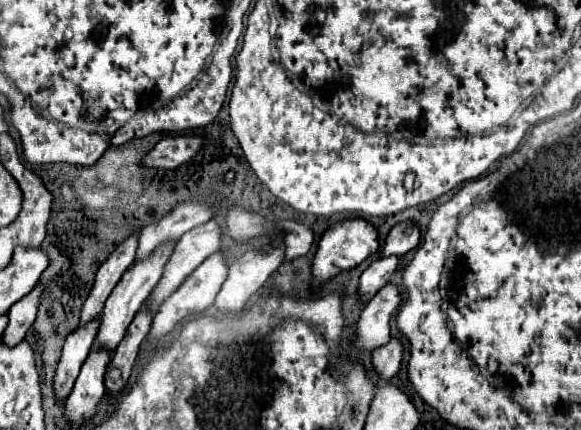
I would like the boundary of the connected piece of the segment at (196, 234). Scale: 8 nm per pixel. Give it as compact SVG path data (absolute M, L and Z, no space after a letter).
M215 218L201 226L195 226L191 232L185 232L179 238L177 248L173 250L173 256L163 270L163 278L149 296L149 306L157 310L161 302L167 296L171 296L179 288L179 284L219 248L221 248L221 226L217 224Z

